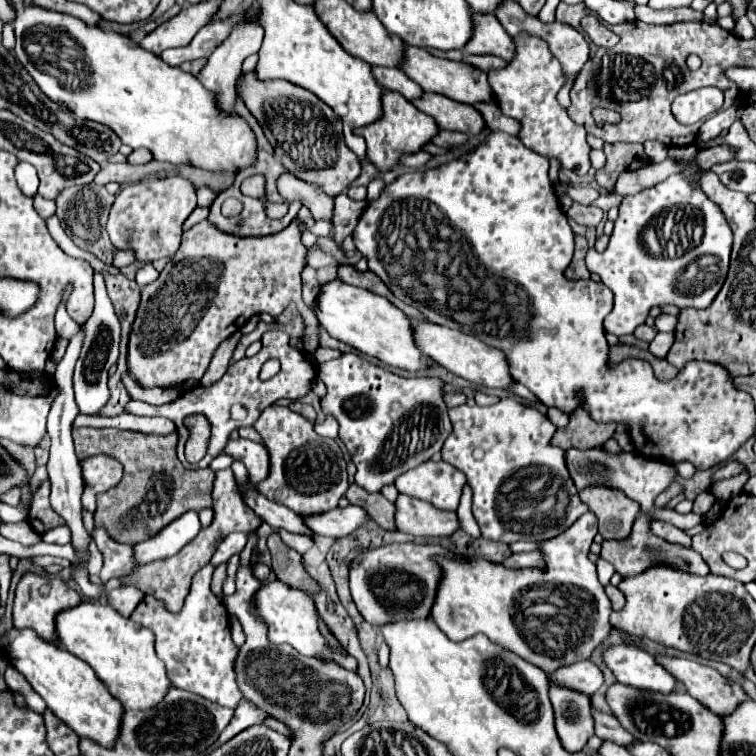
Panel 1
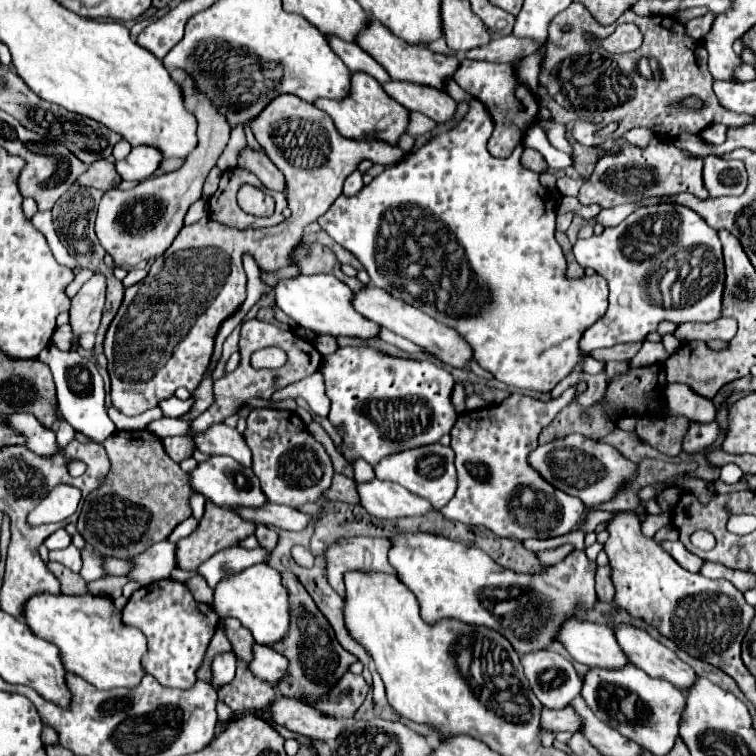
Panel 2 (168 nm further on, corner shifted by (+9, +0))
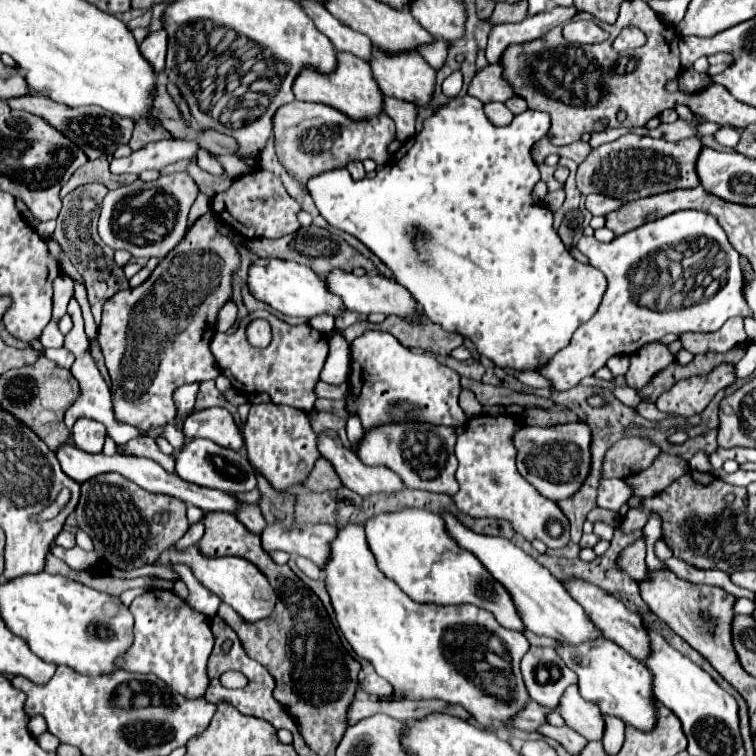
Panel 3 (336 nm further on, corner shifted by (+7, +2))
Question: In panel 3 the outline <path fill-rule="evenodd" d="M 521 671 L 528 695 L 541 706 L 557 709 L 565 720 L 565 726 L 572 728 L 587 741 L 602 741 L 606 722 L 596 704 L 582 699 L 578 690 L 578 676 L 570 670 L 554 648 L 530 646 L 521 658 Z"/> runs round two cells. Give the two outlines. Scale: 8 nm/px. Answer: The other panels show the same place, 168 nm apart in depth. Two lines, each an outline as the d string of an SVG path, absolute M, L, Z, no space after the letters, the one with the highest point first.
M530 646L528 652L521 658L521 671L531 699L550 709L557 709L564 691L567 691L568 687L578 684L576 672L568 668L568 665L559 656L559 652L554 648Z
M578 685L568 687L567 691L564 691L557 712L564 718L565 726L578 732L585 740L602 741L606 722L596 704L582 699Z

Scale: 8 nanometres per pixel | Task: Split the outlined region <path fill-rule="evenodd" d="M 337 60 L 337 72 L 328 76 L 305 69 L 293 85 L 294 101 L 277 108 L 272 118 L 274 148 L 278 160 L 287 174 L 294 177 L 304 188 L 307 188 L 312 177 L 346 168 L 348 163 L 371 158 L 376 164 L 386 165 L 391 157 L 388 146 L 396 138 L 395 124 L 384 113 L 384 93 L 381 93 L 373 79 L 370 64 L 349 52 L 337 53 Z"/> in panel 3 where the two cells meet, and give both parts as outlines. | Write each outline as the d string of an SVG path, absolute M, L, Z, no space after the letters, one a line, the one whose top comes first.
M349 52L337 53L337 60L337 72L328 76L305 69L293 85L295 100L330 106L355 122L369 120L384 113L384 93L381 93L376 80L373 79L370 64Z
M295 99L276 109L272 125L278 160L287 174L304 188L312 177L346 168L348 163L371 158L376 164L386 165L391 157L388 146L396 138L395 124L385 113L355 122L330 106Z

